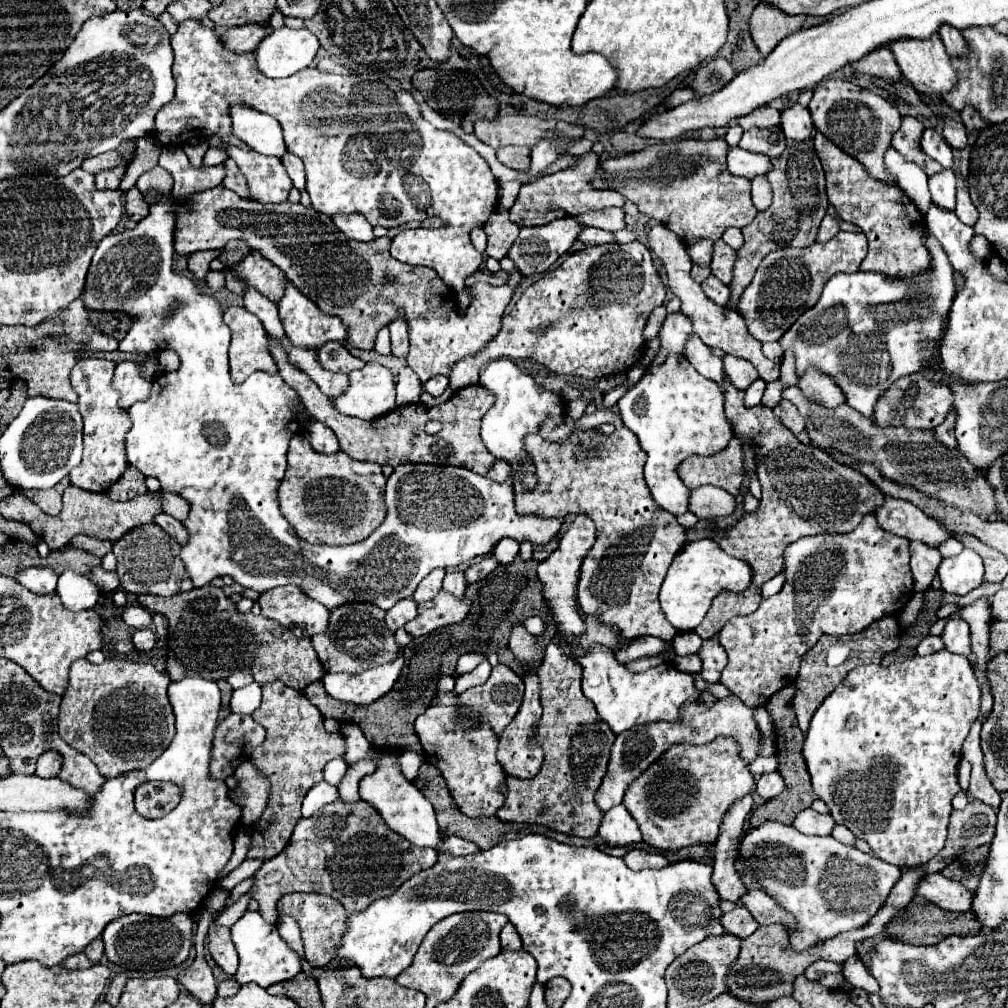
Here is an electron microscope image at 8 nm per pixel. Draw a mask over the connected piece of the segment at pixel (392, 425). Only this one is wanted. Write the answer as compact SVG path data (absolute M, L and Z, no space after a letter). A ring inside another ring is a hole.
M269 338L269 350L279 366L279 376L297 390L305 410L335 432L335 436L341 442L341 450L349 458L361 460L361 462L389 464L393 468L399 466L401 462L461 466L461 468L473 470L477 474L485 474L493 466L495 456L485 448L485 444L479 436L479 426L481 426L481 418L493 406L495 398L481 384L473 384L463 390L457 390L457 394L453 394L445 404L437 404L435 408L429 408L425 404L407 404L407 406L397 406L395 410L391 410L389 414L385 414L377 420L365 422L365 420L337 414L337 410L333 408L329 398L319 390L319 386L309 376L305 376L301 370L297 370L295 366L289 364L285 350L279 346L279 340ZM431 418L437 418L443 424L443 430L435 436L425 434L425 424Z

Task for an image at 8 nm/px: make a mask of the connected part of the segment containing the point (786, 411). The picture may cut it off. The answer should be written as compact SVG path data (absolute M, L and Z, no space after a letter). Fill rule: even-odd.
M781 400L775 408L773 414L777 420L781 420L783 426L787 426L793 434L799 434L805 430L805 420L801 418L797 406L793 406L789 400Z

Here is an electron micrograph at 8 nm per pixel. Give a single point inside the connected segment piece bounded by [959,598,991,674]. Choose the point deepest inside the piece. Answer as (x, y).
(977, 614)

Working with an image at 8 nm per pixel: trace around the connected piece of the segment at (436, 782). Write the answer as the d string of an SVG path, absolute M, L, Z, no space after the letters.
M425 762L419 770L419 776L427 782L425 790L421 790L425 794L425 798L433 804L435 812L437 812L437 822L439 822L439 832L441 836L459 836L459 838L465 838L465 840L471 840L475 842L481 850L489 850L493 846L497 846L499 842L505 842L505 840L515 840L515 838L521 838L525 834L543 834L547 838L553 838L553 840L559 840L559 842L565 842L565 844L573 844L573 846L593 846L593 848L599 848L599 846L605 846L605 840L601 840L599 836L593 836L593 838L575 838L575 836L565 836L565 834L559 834L559 832L553 832L545 826L537 826L537 824L513 824L513 822L501 822L497 816L491 816L491 818L467 818L465 814L459 812L459 808L455 806L449 790L447 790L447 784L445 784L445 778L443 774L437 770L437 766Z

